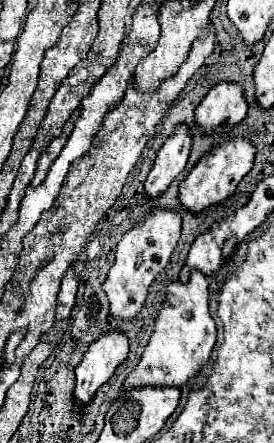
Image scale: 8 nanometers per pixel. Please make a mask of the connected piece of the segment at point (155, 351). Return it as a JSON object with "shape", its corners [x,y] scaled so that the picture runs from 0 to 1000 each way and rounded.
{"shape":[[[726,612],[697,616],[682,643],[631,634],[609,648],[609,670],[580,716],[566,725],[566,747],[522,792],[515,815],[456,856],[456,883],[493,874],[668,874],[763,815],[792,761],[785,725],[763,711],[763,670],[755,670],[755,625]]]}

